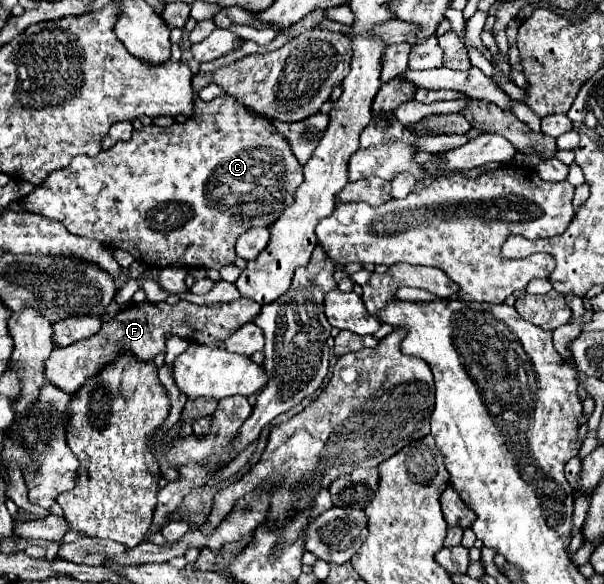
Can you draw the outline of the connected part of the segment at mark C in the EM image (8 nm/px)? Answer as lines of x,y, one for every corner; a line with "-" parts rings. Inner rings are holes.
224,95
224,97
216,97
208,103
200,101
196,97
196,109
194,115
188,117
184,123
172,123
170,127
156,127
156,125
146,125
138,131
132,133
132,139
116,143
114,147
110,147
108,151
100,151
96,157
88,157
88,155
80,155
74,157
72,163
66,169
54,171
44,185
36,187
36,191
32,191
30,195
26,195
20,203
26,211
38,213
42,217
60,221
70,233
74,235
82,235
82,237
90,237
96,241
104,241
104,245
108,245
110,249
122,249
128,251
136,261
144,261
146,265
154,267
154,269
162,269
168,265
182,265
186,269
220,269
224,265
234,263
236,253
234,253
234,243
236,237
244,231
248,231
252,225
270,225
276,221
276,217
280,217
280,213
284,211
284,205
292,203
292,193
296,191
296,187
300,185
300,181
304,179
300,173
300,163
296,161
296,157
292,157
292,151
288,149
288,145
284,145
284,137
276,137
272,133
272,129
268,129
268,125
264,125
264,121
260,121
260,117
254,117
246,111
246,107
242,107
234,97

